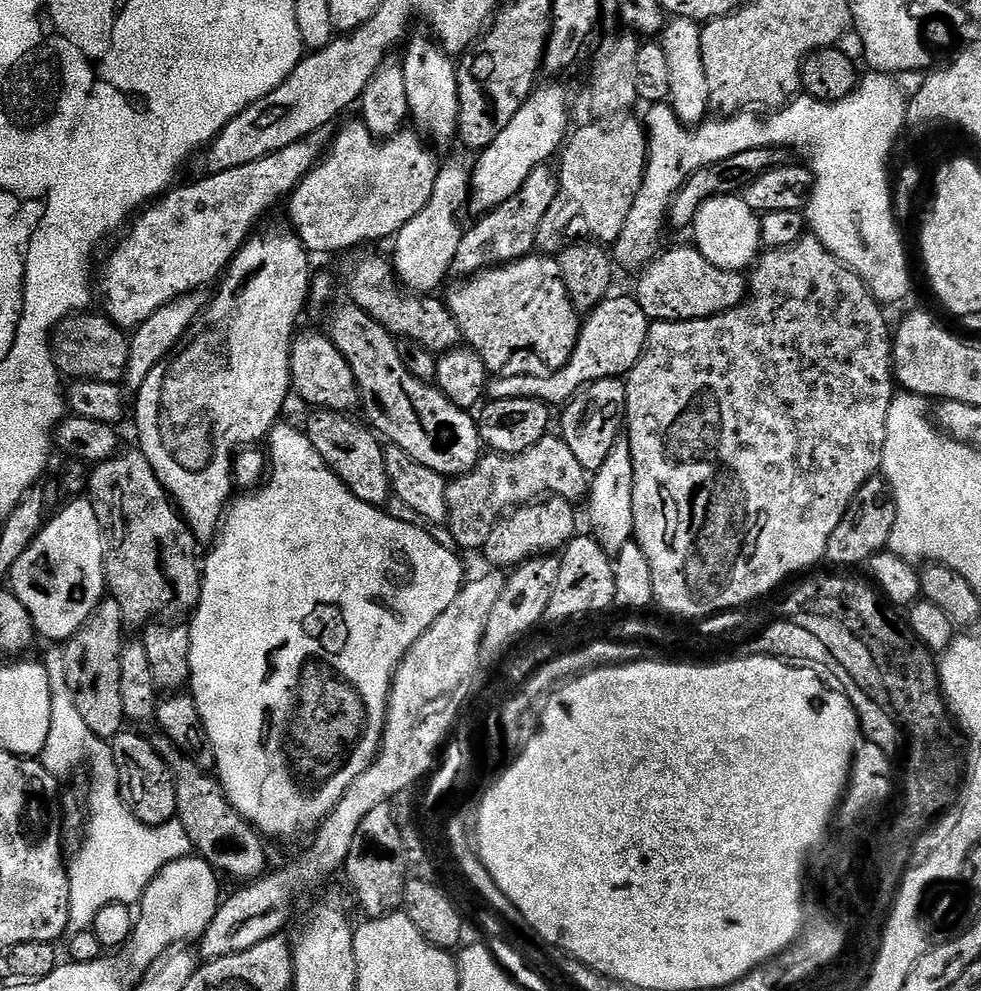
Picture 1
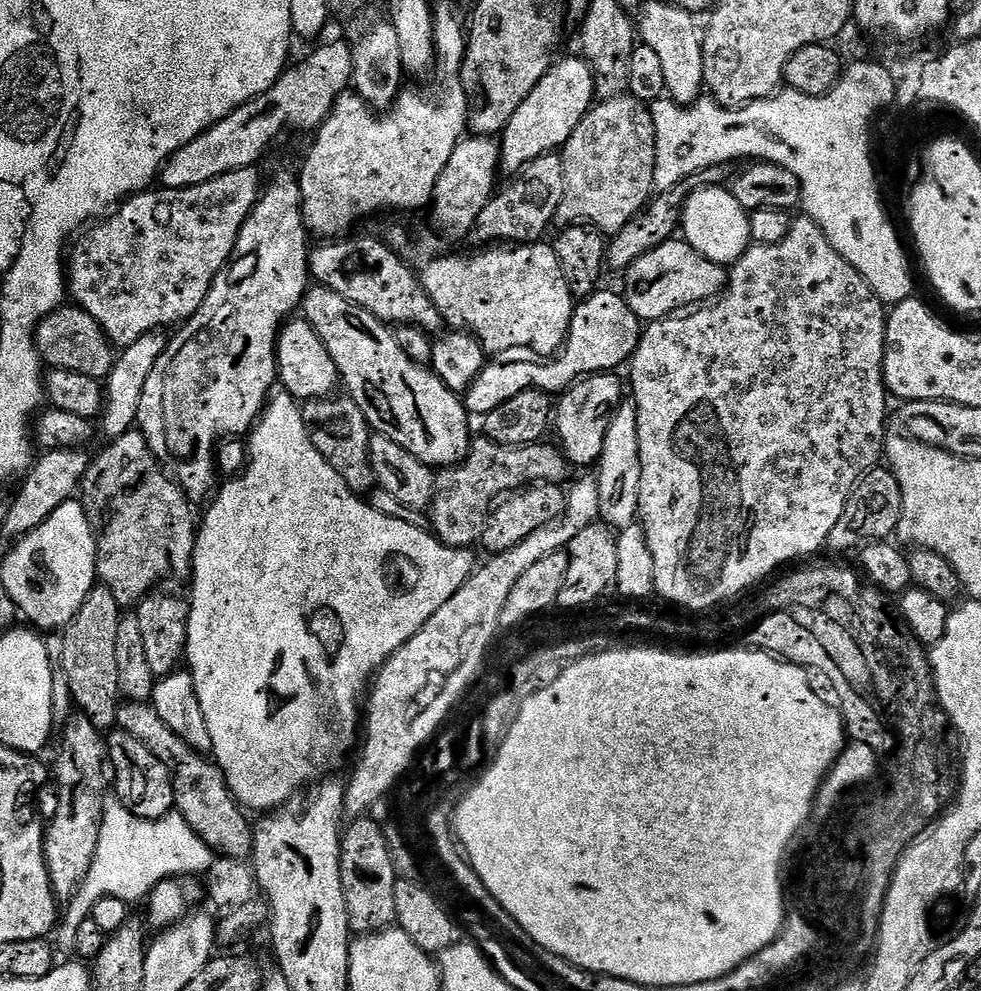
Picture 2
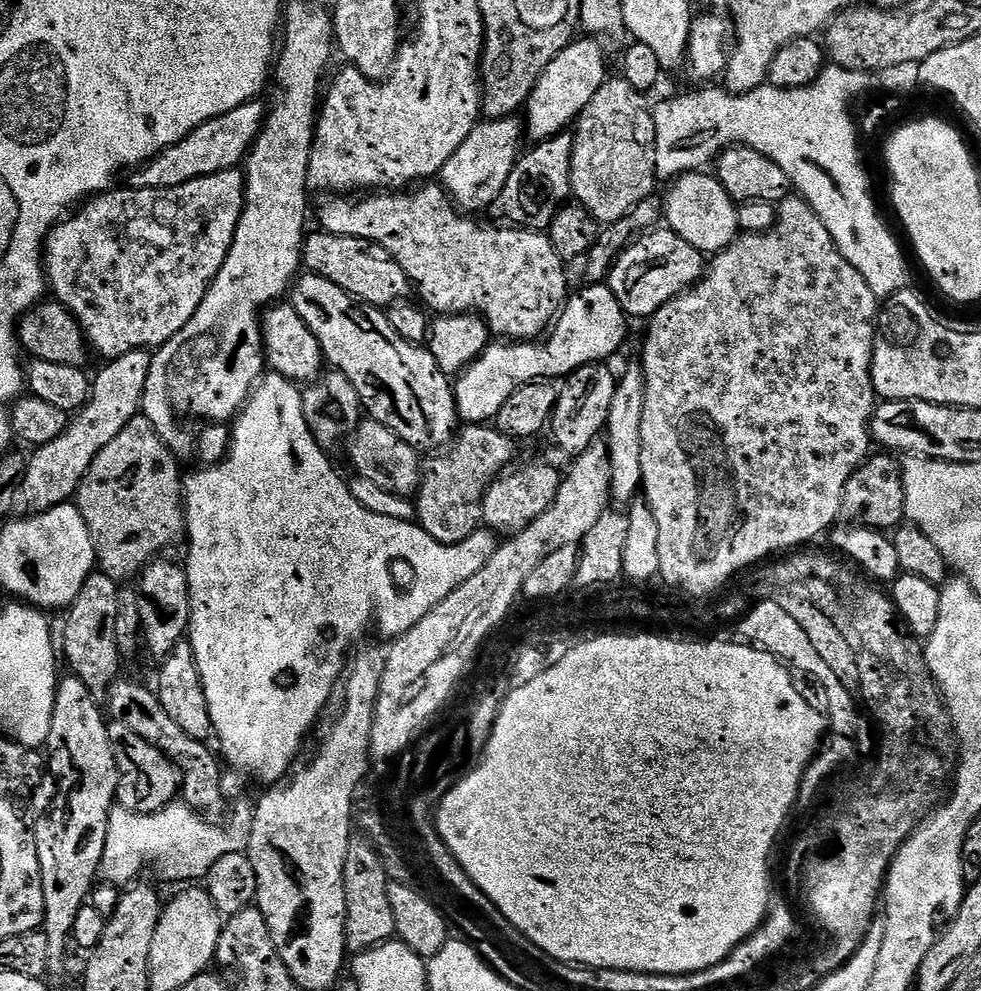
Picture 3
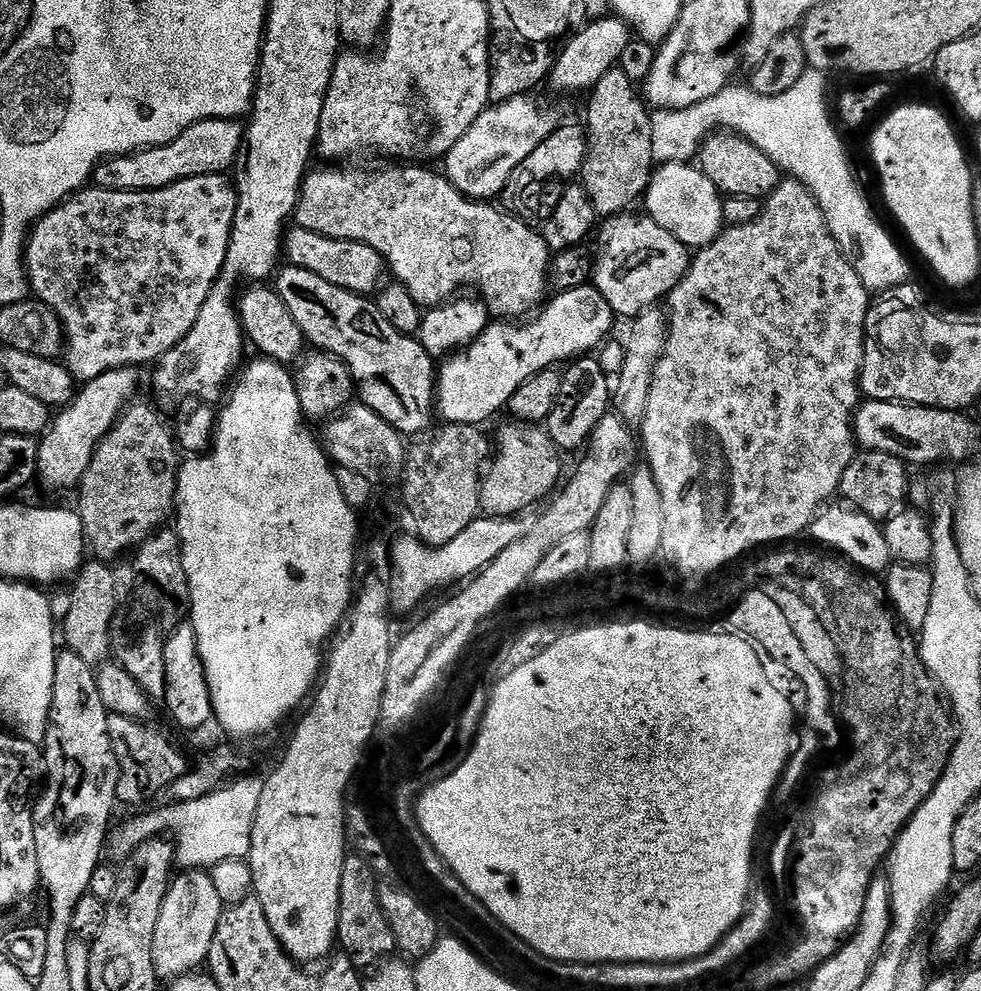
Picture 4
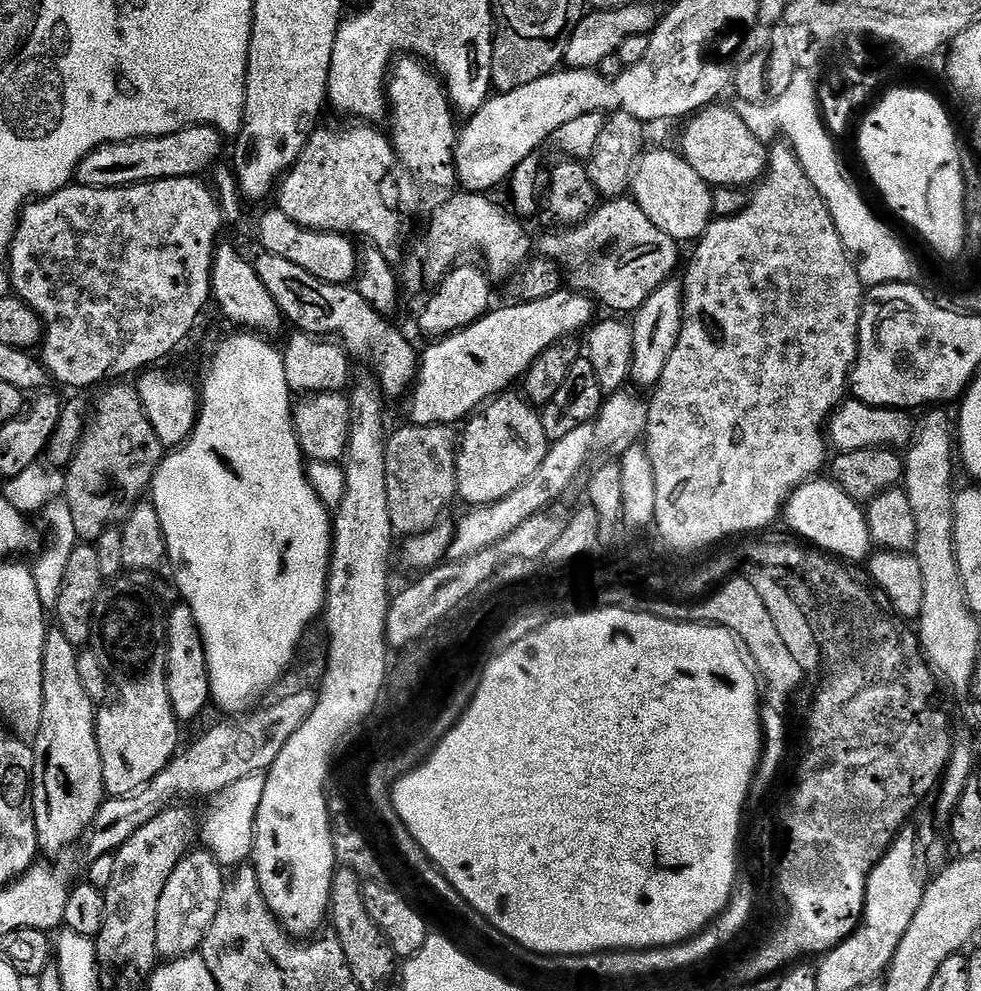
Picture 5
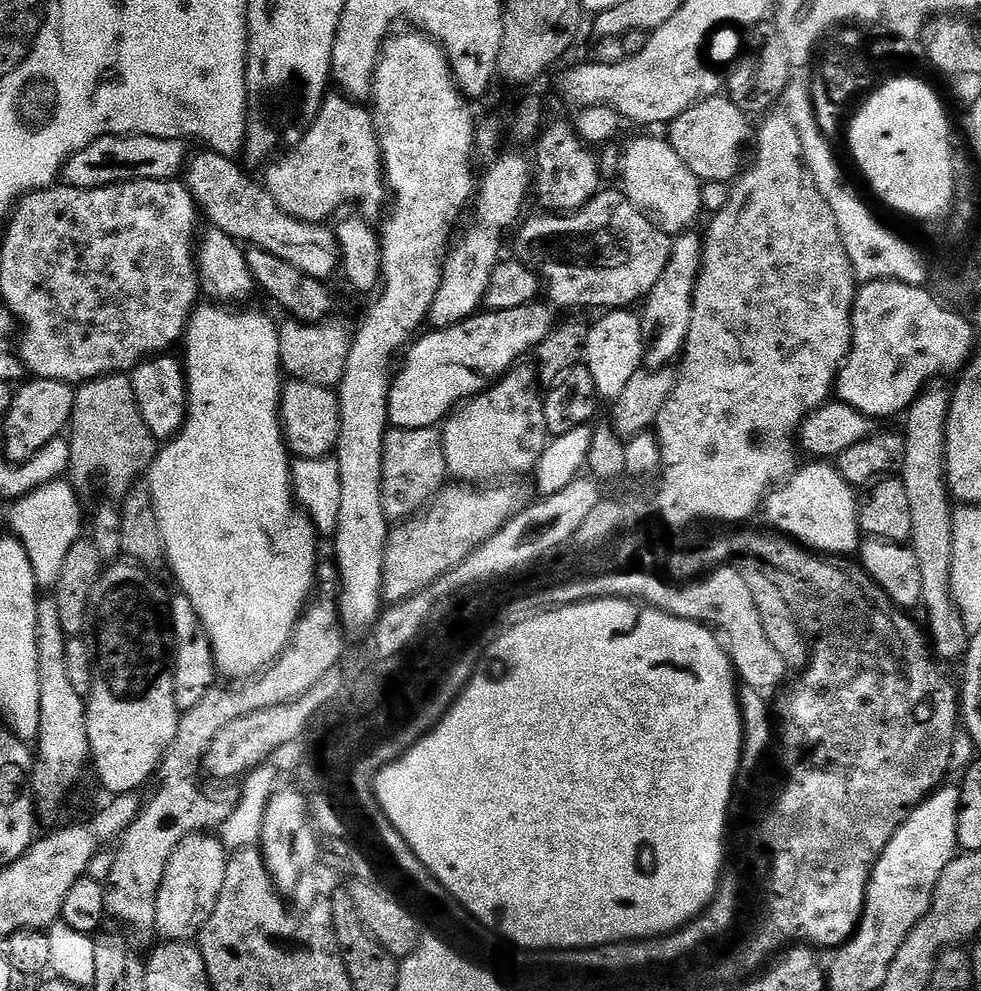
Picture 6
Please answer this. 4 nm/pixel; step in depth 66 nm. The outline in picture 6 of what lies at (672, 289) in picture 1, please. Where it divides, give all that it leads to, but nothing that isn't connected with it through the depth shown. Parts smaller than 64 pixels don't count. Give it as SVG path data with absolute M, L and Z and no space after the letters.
M602 190L597 196L591 200L588 205L582 210L573 212L571 214L539 214L533 220L525 219L523 223L519 225L516 236L516 252L514 252L515 259L524 264L530 271L536 273L540 278L540 282L543 291L548 292L546 297L547 303L551 305L553 309L559 310L559 308L602 308L600 310L613 310L613 309L631 309L636 304L639 305L649 294L654 290L654 286L658 282L658 278L662 278L662 270L666 270L666 262L670 262L670 254L672 253L673 241L670 239L668 233L661 232L656 225L652 224L647 218L642 215L638 209L632 205L623 191L616 190L616 192L608 192L608 190Z

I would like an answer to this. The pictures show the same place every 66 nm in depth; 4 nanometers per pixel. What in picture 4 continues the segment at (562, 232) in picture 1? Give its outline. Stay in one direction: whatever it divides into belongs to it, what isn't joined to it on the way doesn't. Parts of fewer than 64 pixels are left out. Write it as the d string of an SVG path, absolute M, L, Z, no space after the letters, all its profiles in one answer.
M619 66L612 67L599 79L588 98L588 153L582 183L597 213L611 218L627 213L631 209L628 207L648 190L654 171L652 118L634 83Z

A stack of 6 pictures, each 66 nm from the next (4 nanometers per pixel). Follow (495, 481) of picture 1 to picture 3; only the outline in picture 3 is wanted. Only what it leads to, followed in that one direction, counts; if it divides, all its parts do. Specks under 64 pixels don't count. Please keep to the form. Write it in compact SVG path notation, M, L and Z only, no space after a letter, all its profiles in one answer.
M470 424L459 429L458 435L447 450L441 451L433 460L425 459L420 473L420 490L415 497L416 516L420 527L426 530L438 542L460 544L470 534L481 527L484 514L484 496L497 476L509 467L516 456L517 441L504 436L495 426L488 424Z

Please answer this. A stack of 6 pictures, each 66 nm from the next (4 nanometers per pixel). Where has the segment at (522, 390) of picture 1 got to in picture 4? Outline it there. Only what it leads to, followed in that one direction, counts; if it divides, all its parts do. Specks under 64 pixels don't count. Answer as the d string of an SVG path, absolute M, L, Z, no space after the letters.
M591 283L574 290L557 291L555 295L535 315L523 322L489 323L488 329L475 342L469 344L466 351L453 352L439 365L435 411L439 419L441 416L441 421L484 426L491 416L498 415L500 411L503 413L507 409L510 398L516 393L518 386L522 386L522 382L547 368L556 368L560 363L563 365L565 362L575 362L595 353L613 335L612 327L618 323L618 317L613 312L610 302L606 302L606 298L602 298L602 294Z

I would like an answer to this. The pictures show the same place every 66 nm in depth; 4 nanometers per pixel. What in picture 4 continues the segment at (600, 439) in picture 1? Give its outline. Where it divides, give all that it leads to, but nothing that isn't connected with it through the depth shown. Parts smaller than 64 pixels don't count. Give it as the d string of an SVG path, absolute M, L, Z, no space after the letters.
M581 358L567 365L558 390L558 402L550 410L546 421L548 436L556 443L561 453L567 454L575 448L583 449L591 441L594 430L602 418L609 415L614 392L610 387L610 376L604 372L596 358Z

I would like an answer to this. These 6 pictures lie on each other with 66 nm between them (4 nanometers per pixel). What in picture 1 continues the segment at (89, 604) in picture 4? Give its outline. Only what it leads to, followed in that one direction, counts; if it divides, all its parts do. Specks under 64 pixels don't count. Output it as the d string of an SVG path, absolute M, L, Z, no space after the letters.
M111 598L101 600L94 614L63 645L66 658L66 682L70 682L70 694L74 694L74 703L82 713L86 726L94 730L99 740L111 741L119 732L125 731L126 721L122 710L122 666L120 655L126 643L126 625L122 620L122 610L118 602Z

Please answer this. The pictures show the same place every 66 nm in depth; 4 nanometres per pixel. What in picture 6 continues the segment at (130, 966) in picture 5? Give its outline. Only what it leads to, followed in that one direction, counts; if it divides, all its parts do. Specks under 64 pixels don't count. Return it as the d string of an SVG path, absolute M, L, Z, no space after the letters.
M321 563L318 568L318 595L305 607L304 615L297 622L296 631L284 649L283 656L247 682L228 686L232 688L213 686L206 698L194 706L194 710L181 715L178 734L158 769L156 793L143 801L143 808L136 821L125 830L115 845L114 866L104 889L108 916L116 919L121 924L117 925L137 945L151 945L157 939L158 890L174 850L178 850L178 846L190 834L204 834L219 829L236 809L233 801L200 792L200 780L196 775L201 775L209 746L219 732L236 719L298 699L322 678L322 674L341 663L346 629L340 622L337 600L338 573L331 563Z

